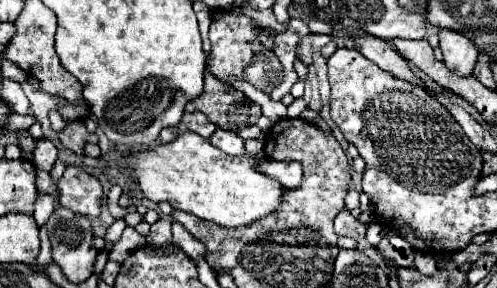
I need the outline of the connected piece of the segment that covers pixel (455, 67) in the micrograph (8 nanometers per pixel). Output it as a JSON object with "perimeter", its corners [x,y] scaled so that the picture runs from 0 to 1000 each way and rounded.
{"perimeter":[[[903,101],[883,108],[883,163],[891,177],[891,219],[903,247],[911,247],[920,267],[944,267],[952,260],[956,219],[960,219],[960,163],[928,115],[911,115]]]}

